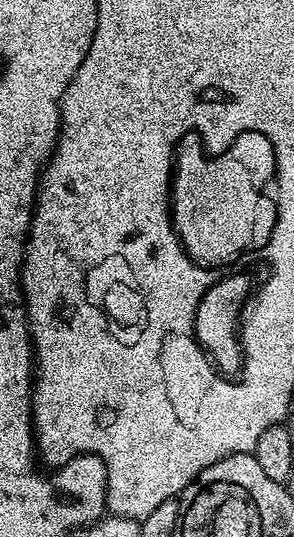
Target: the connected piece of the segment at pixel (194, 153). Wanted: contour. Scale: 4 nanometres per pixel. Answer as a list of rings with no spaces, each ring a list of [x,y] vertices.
[[[241,136],[232,152],[218,160],[206,160],[196,139],[184,140],[177,173],[176,223],[184,238],[184,248],[191,248],[194,258],[228,260],[228,256],[236,256],[240,248],[256,248],[256,244],[264,244],[264,236],[268,236],[268,228],[272,227],[272,210],[266,210],[262,203],[262,177],[272,171],[271,160],[271,148],[263,136]]]

